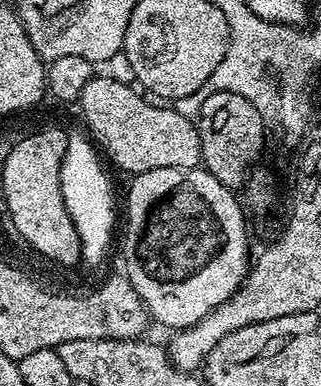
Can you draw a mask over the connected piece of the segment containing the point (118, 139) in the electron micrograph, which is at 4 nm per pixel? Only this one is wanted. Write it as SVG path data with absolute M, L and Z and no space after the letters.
M96 75L84 87L81 105L89 136L106 157L110 156L111 163L127 175L157 169L196 169L202 165L197 124L177 108L153 106L133 84L118 83L109 75Z

